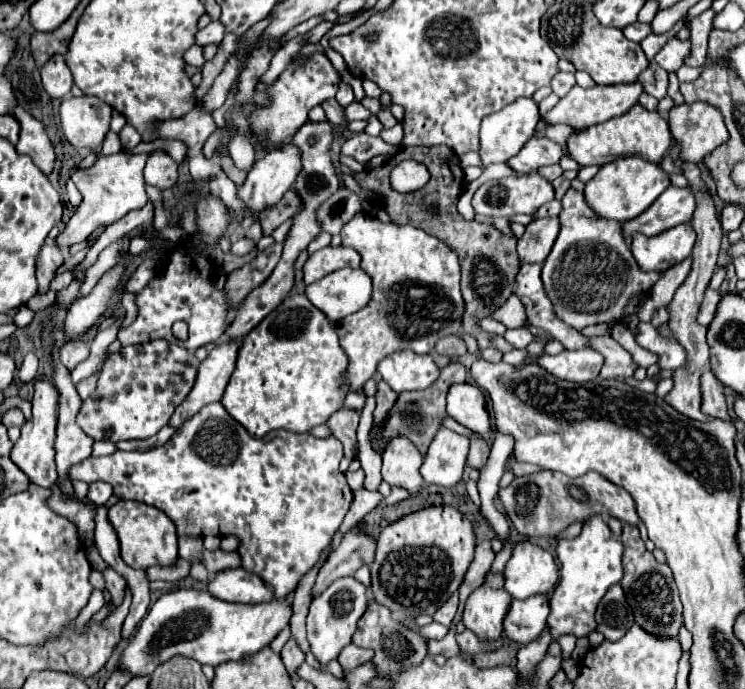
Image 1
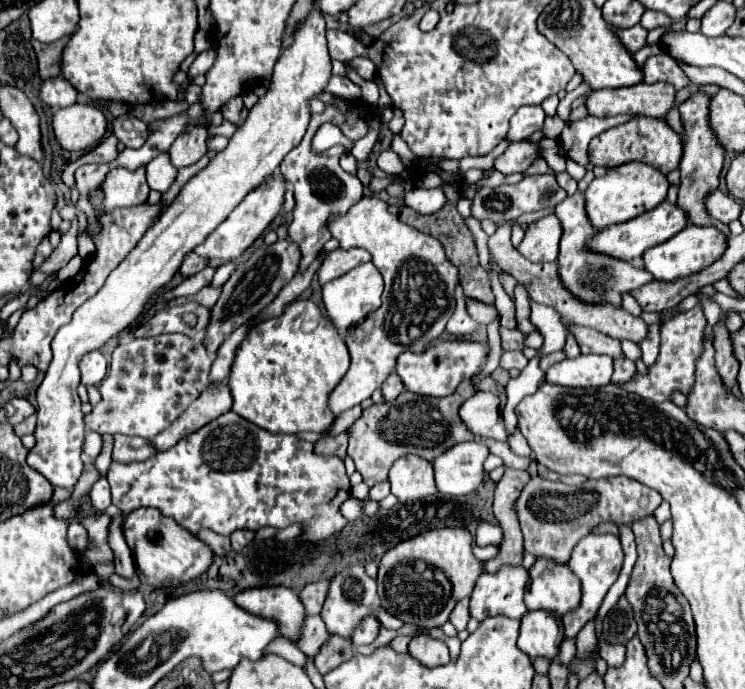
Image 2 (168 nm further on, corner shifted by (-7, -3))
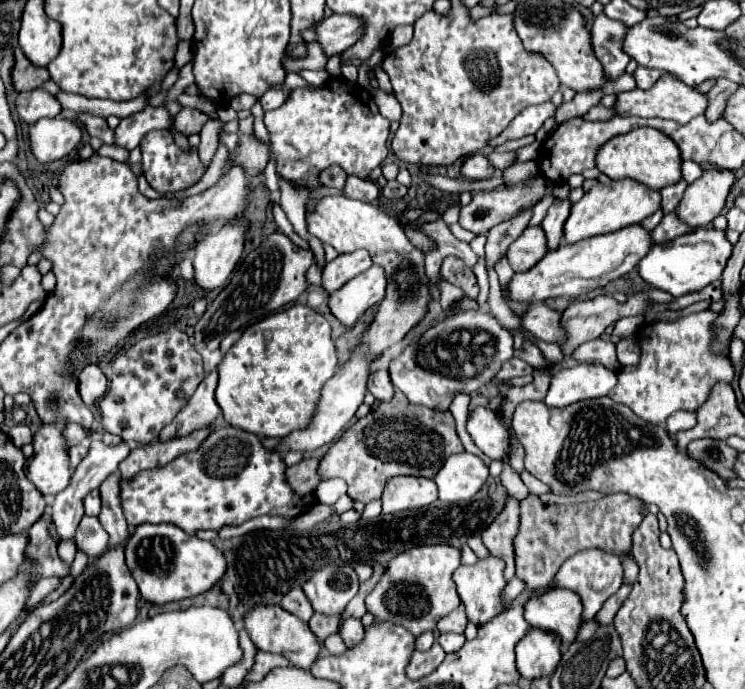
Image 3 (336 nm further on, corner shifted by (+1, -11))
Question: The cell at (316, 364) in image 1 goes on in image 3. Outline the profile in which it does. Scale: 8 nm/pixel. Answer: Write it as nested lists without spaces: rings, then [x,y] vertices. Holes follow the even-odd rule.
[[[292,305],[250,325],[224,355],[218,365],[220,379],[216,387],[216,401],[228,425],[258,437],[286,437],[292,431],[308,427],[316,413],[316,403],[320,401],[320,389],[336,373],[336,367],[338,357],[330,337],[330,323],[306,305]]]

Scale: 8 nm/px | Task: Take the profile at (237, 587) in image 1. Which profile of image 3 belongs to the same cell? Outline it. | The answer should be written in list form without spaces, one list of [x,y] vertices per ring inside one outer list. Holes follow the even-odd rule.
[[[260,605],[256,609],[252,609],[246,617],[244,617],[244,629],[248,631],[250,639],[256,643],[256,647],[260,651],[272,651],[272,653],[290,653],[286,657],[292,657],[288,661],[292,661],[294,667],[302,667],[302,669],[310,669],[310,665],[316,661],[316,657],[322,651],[322,645],[318,643],[318,639],[312,635],[312,631],[308,629],[308,625],[302,619],[296,619],[296,615],[284,611],[280,605]]]

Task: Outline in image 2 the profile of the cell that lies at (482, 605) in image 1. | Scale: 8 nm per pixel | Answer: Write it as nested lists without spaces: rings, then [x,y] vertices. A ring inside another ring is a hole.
[[[502,565],[496,573],[482,571],[470,597],[470,615],[478,621],[492,615],[520,619],[526,613],[526,587],[528,571],[522,565]]]

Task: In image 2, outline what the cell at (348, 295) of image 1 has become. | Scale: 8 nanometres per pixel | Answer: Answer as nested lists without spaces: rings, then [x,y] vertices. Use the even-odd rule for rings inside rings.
[[[362,263],[360,267],[348,271],[340,279],[326,283],[322,289],[322,301],[326,305],[328,317],[336,327],[350,327],[360,319],[364,319],[366,315],[370,315],[372,311],[376,311],[376,307],[380,307],[382,291],[384,291],[384,281],[380,271],[374,267],[374,263]]]

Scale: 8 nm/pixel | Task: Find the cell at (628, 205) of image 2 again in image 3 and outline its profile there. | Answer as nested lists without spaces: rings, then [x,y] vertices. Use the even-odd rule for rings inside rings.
[[[620,179],[620,181],[612,181],[610,185],[596,183],[590,191],[584,193],[584,197],[578,203],[572,205],[572,213],[564,225],[564,241],[576,243],[580,239],[618,231],[622,227],[640,223],[642,219],[652,215],[658,207],[660,207],[660,191],[654,191],[640,181]]]

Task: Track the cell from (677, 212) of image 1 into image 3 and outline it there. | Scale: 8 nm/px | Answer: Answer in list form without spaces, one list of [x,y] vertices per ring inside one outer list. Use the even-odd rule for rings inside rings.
[[[642,225],[626,227],[612,235],[596,235],[584,243],[562,243],[526,273],[516,273],[510,281],[510,297],[516,301],[544,301],[550,297],[578,297],[584,289],[604,287],[608,281],[630,273],[654,245],[652,233]]]

